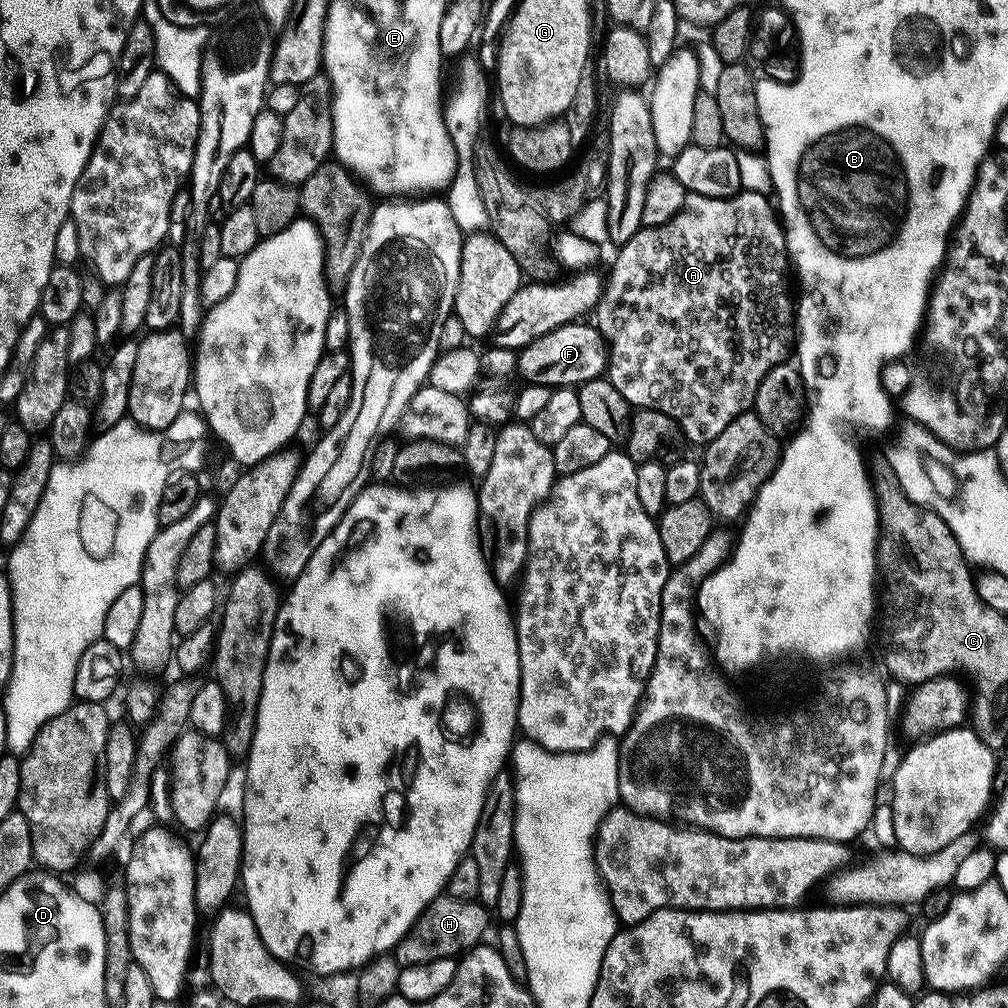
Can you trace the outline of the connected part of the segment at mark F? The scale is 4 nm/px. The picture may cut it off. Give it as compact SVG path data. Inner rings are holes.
M591 323L563 324L542 338L534 338L525 348L519 349L516 370L519 379L531 384L549 386L579 386L605 375L608 367L609 345L603 334Z

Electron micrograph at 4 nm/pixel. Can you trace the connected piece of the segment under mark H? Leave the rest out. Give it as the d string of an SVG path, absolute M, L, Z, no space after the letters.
M447 894L434 897L422 910L422 914L410 926L410 930L396 943L394 955L401 968L418 966L422 962L434 962L434 958L456 958L481 943L488 928L489 909L476 900L463 900Z

